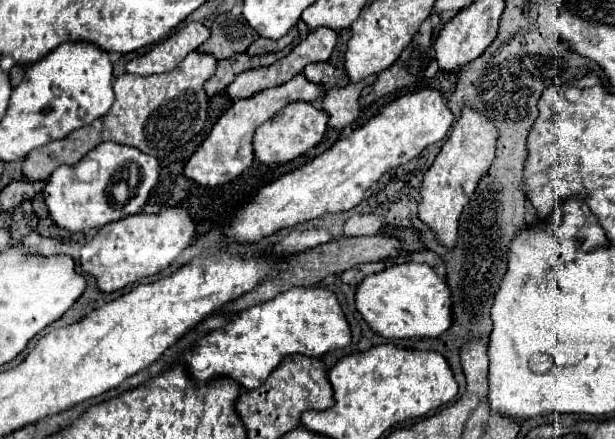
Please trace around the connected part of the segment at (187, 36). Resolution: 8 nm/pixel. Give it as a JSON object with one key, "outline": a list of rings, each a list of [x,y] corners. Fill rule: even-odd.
{"outline":[[[187,23],[177,33],[155,45],[149,53],[135,57],[127,63],[127,73],[135,75],[153,75],[175,69],[185,55],[195,51],[201,43],[209,39],[209,29],[201,23]]]}

